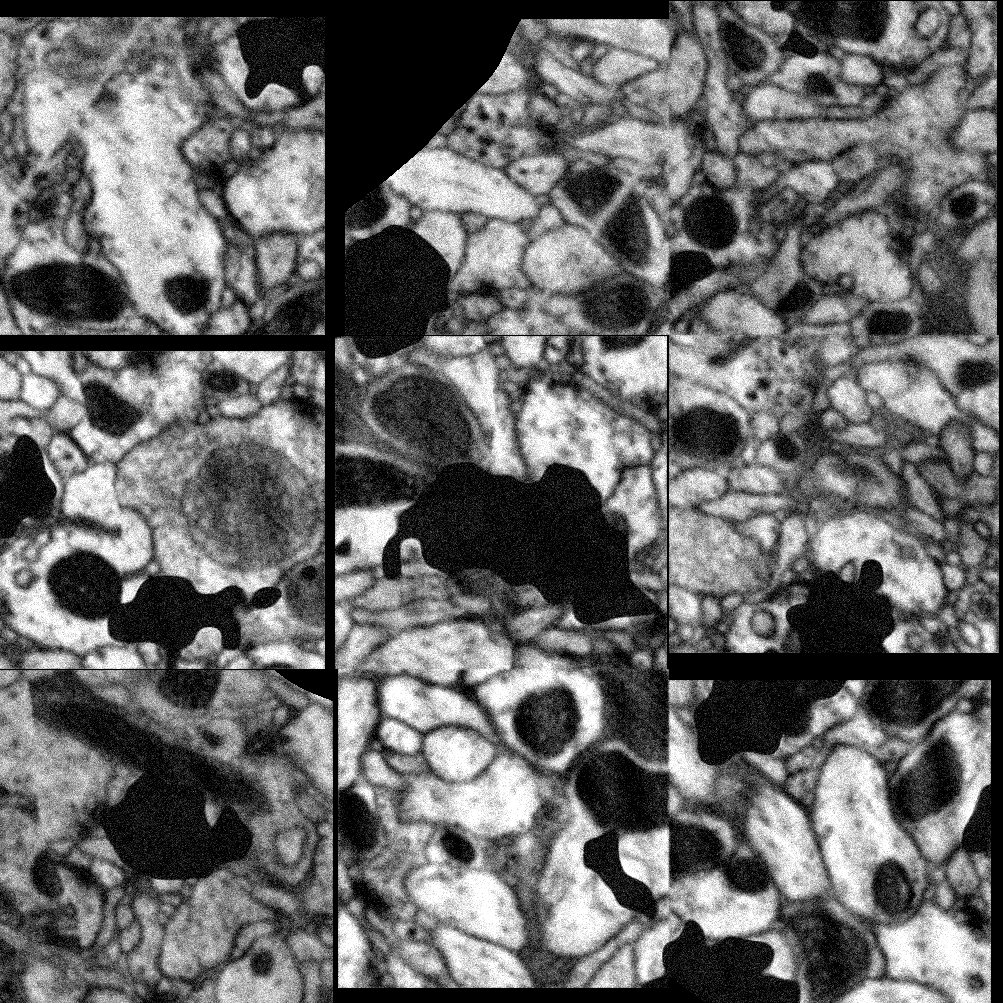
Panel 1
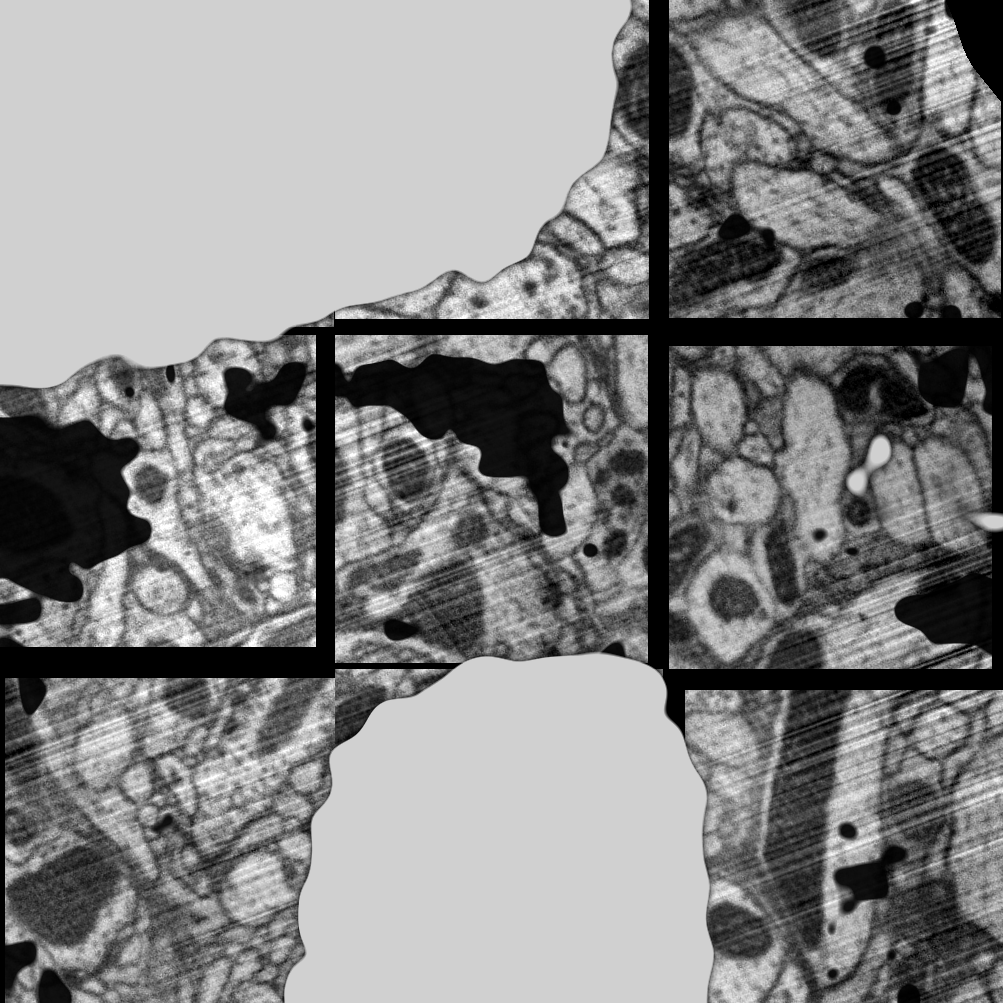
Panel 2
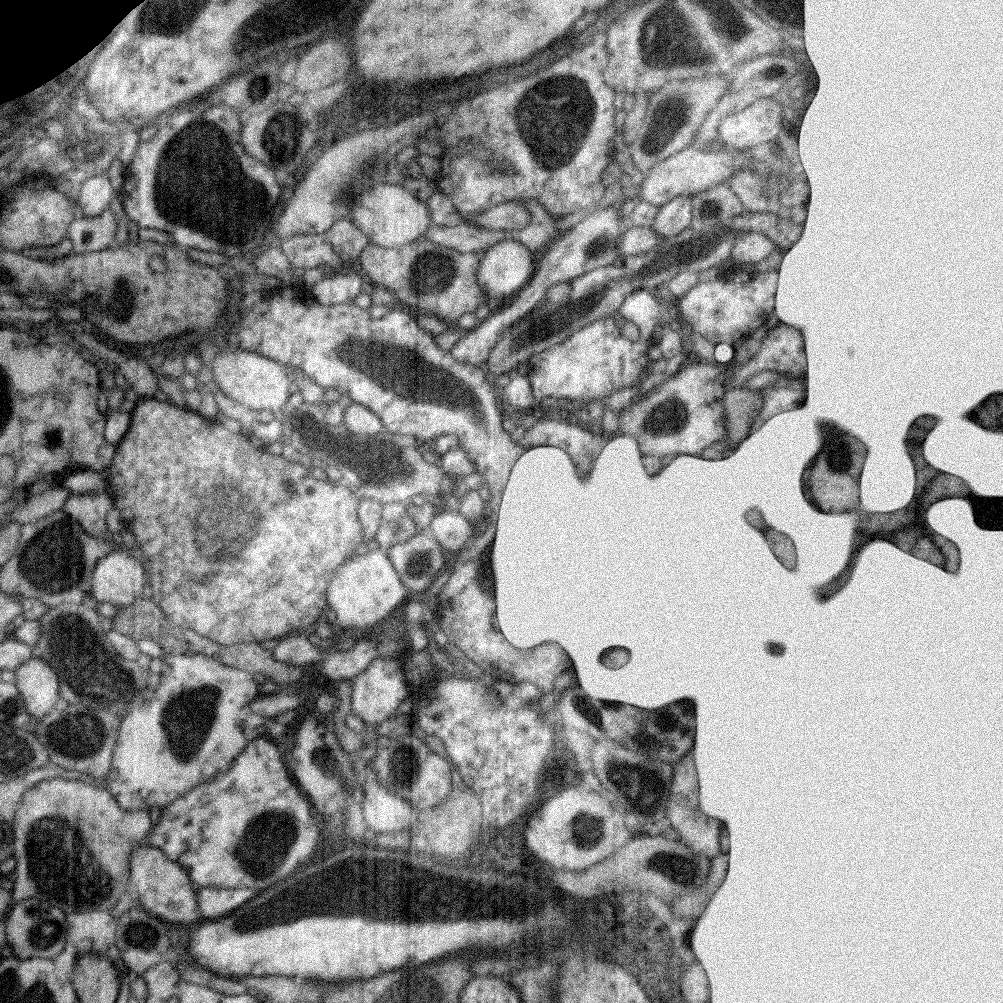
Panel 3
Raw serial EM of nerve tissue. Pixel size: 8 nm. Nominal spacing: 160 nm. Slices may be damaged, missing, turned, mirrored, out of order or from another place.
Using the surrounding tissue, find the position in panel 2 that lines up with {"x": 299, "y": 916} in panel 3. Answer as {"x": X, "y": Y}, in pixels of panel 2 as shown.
{"x": 814, "y": 907}

